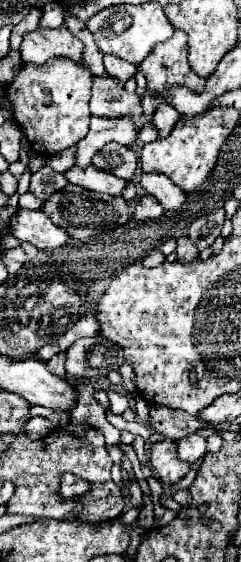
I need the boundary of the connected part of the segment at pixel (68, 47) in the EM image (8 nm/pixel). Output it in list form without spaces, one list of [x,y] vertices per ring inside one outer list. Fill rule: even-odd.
[[[65,25],[57,29],[37,27],[27,33],[21,43],[21,59],[23,63],[45,63],[53,57],[69,57],[75,63],[83,59],[83,43],[69,33]]]

